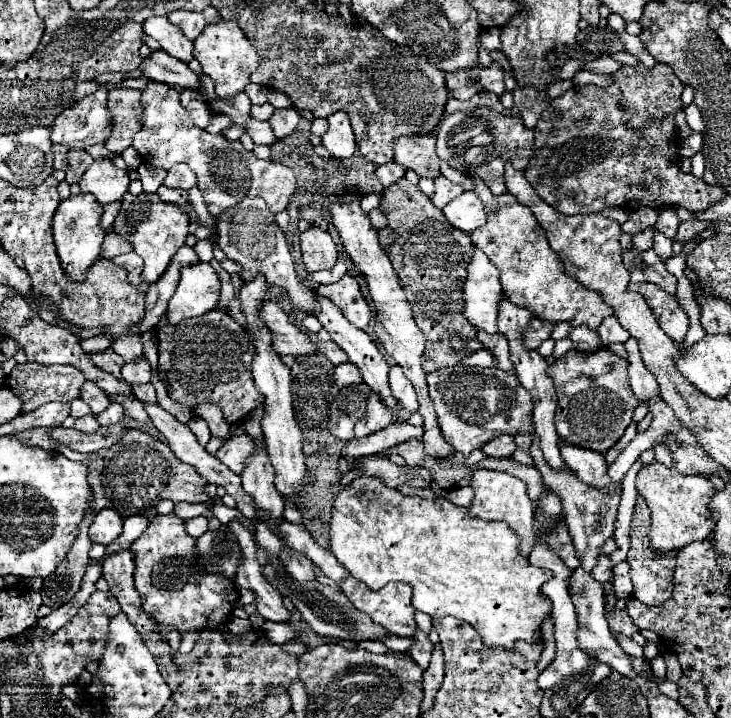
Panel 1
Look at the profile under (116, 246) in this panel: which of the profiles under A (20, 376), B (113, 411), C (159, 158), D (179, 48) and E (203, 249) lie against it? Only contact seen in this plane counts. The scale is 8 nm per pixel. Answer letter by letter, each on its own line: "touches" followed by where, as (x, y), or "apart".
A: apart
B: apart
C: apart
D: apart
E: apart

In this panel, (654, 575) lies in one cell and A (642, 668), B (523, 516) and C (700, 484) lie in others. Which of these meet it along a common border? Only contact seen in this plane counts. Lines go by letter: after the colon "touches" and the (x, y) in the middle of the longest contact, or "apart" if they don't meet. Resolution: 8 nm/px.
A: apart
B: apart
C: touches (648, 528)

